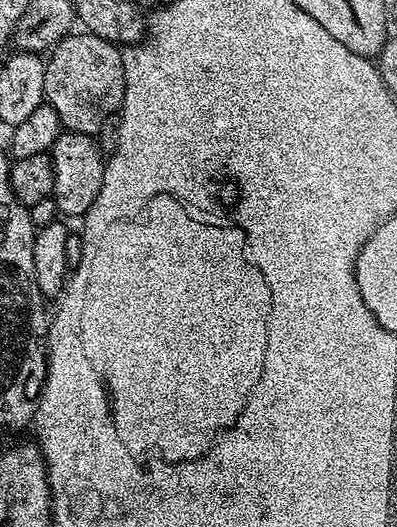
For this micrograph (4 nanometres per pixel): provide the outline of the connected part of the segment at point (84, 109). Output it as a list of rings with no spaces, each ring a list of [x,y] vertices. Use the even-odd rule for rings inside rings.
[[[88,31],[70,32],[54,45],[45,62],[44,104],[55,107],[62,130],[71,133],[100,134],[109,116],[120,110],[125,98],[125,72],[121,49]]]

